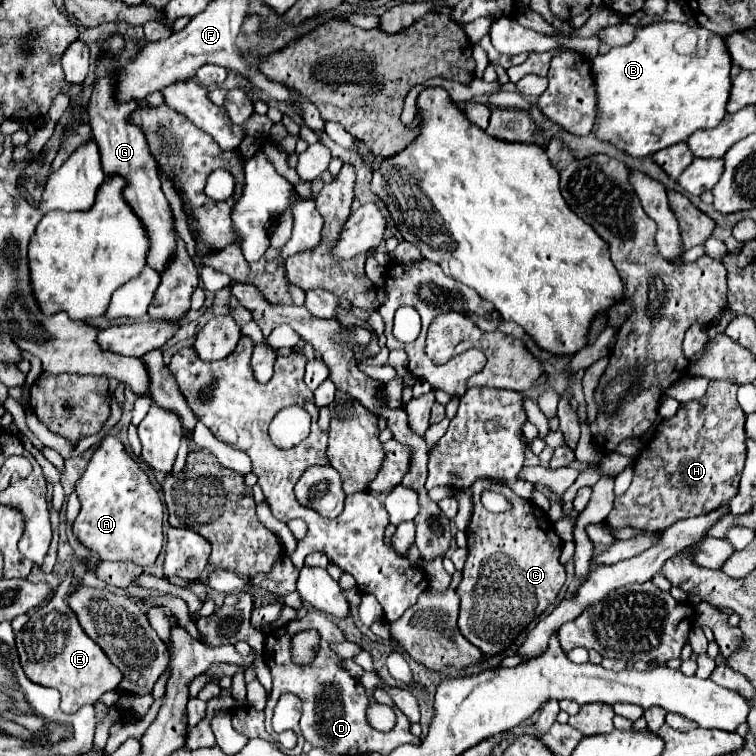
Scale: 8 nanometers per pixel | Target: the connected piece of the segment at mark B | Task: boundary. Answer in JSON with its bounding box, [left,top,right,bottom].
[592,22,732,156]

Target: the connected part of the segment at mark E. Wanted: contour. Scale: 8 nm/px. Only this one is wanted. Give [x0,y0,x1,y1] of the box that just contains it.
[16,574,122,714]

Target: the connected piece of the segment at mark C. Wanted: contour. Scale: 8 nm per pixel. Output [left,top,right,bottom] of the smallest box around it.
[456,478,566,656]

